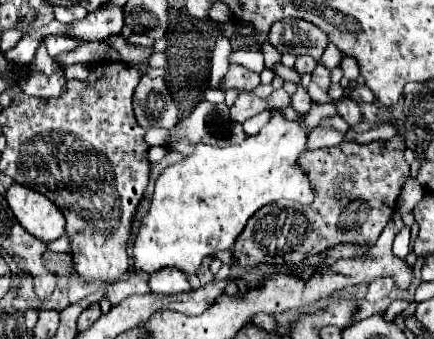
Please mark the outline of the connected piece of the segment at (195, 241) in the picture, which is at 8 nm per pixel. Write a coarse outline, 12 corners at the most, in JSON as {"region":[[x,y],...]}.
{"region":[[274,112],[156,180],[134,268],[194,274],[282,198],[310,206],[310,132]]}

